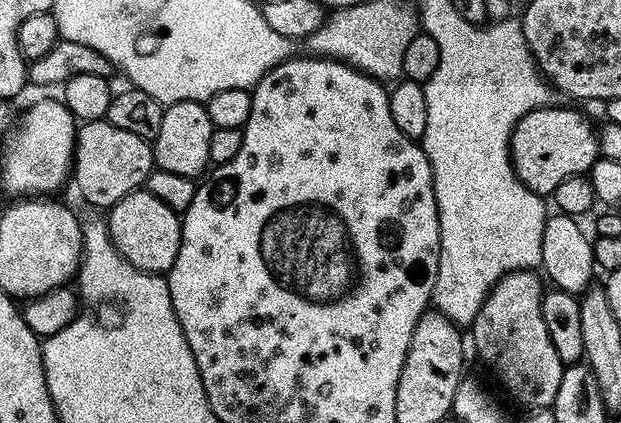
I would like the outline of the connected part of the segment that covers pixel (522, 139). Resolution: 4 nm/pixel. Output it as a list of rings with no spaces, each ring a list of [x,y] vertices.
[[[544,107],[526,113],[511,134],[511,163],[529,191],[547,199],[565,179],[586,174],[599,160],[599,133],[575,109]]]

